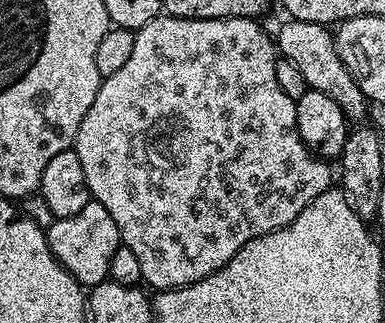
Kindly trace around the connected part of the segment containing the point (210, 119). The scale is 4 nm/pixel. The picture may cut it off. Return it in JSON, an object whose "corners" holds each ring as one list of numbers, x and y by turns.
{"corners":[[161,16,150,20,150,24,146,24,142,29,136,31,134,49,127,64,125,64,119,72,114,72,114,76,110,76,101,81,100,87,98,88,98,96,94,96,94,104,90,104,90,112,86,112,86,116,82,116,82,124,76,133,74,149,78,160,82,164,82,173,86,175,86,184,88,185,88,193,91,201,102,204,102,208,106,208,106,212,110,212,111,218,114,219,114,224,118,224,121,243,126,248,130,248,130,252,134,252,134,256,138,256,138,265,142,267,143,285,145,287,153,286,153,291,177,290,183,286,194,284,214,272,218,272,218,268,225,266,250,240,254,240,258,236,269,234,278,228,282,228,286,224,290,224,296,219,298,212,302,212,302,208,306,208,306,204,318,200,318,196,322,196,322,192,333,189,333,167,331,170,331,168,328,167,331,165,329,165,325,159,319,158,317,154,313,154,312,151,308,149,308,146,302,140,302,136,298,132,295,101,290,96,286,96,286,92,282,92,282,88,278,88,278,80,276,79,276,59,278,57,278,51,273,35,271,33,267,34,267,32,259,26,260,24,261,23,254,18,169,18,167,16]]}

